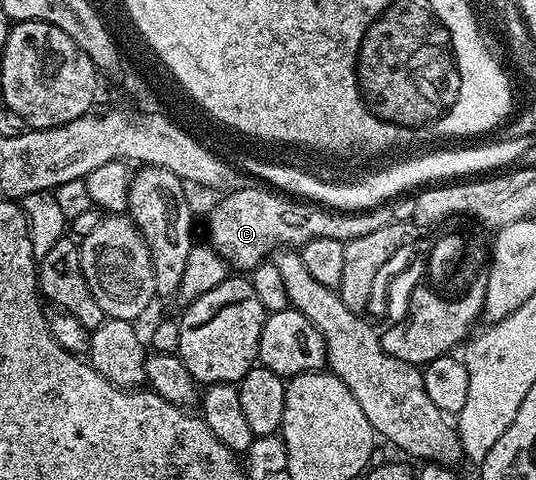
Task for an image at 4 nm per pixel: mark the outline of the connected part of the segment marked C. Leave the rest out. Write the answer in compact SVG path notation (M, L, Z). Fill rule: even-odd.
M254 185L225 193L208 218L207 241L236 272L251 272L259 262L281 248L299 248L310 240L323 238L343 243L358 240L358 236L370 235L390 224L413 221L416 216L416 200L412 196L390 199L372 210L340 211Z

